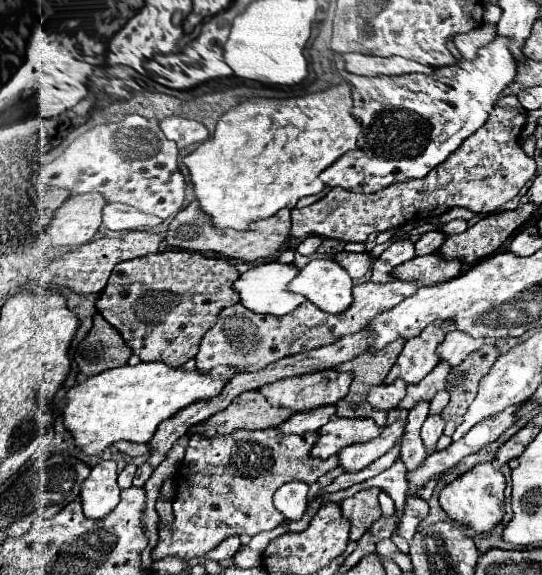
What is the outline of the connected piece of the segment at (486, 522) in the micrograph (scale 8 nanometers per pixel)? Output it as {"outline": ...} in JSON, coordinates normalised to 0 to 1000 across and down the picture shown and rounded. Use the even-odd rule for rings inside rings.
{"outline":[[[886,805],[860,819],[856,826],[849,826],[845,833],[838,833],[834,840],[819,843],[808,868],[812,882],[834,906],[875,920],[875,927],[900,927],[930,899],[930,850],[934,850],[930,826],[908,805]]]}

